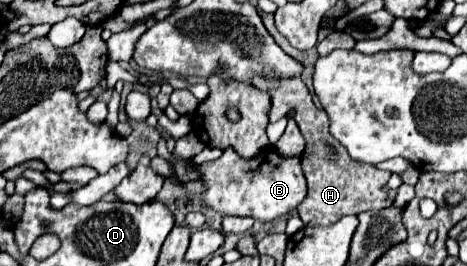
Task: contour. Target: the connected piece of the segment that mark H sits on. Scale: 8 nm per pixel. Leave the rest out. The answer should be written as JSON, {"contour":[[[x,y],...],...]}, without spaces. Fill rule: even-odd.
{"contour":[[[256,78],[254,86],[266,92],[272,100],[270,122],[277,121],[290,109],[296,108],[296,122],[306,142],[302,153],[302,170],[308,180],[308,196],[298,208],[300,218],[306,226],[332,226],[336,220],[340,220],[346,214],[360,214],[364,210],[382,210],[392,204],[394,198],[382,190],[390,178],[390,172],[378,170],[372,164],[352,160],[342,144],[332,144],[328,114],[324,112],[324,108],[314,106],[312,94],[308,92],[308,86],[300,78],[294,80]],[[328,146],[334,148],[334,156],[328,156]]]}

